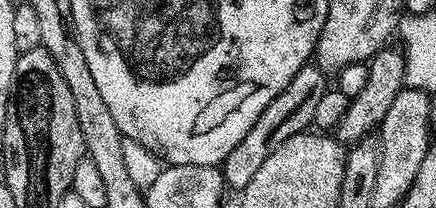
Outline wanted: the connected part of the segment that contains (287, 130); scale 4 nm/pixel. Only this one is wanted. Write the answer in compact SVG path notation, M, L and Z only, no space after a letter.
M311 62L296 70L296 78L292 78L292 82L288 82L288 86L284 86L284 90L280 90L280 94L276 94L268 106L264 106L264 114L256 118L252 130L248 130L248 134L236 142L236 150L232 150L232 154L228 154L228 158L222 161L222 178L229 187L231 184L235 190L246 188L248 182L252 182L252 174L264 166L268 154L275 152L288 138L307 131L313 125L316 106L328 90L326 80L327 73L317 63Z

